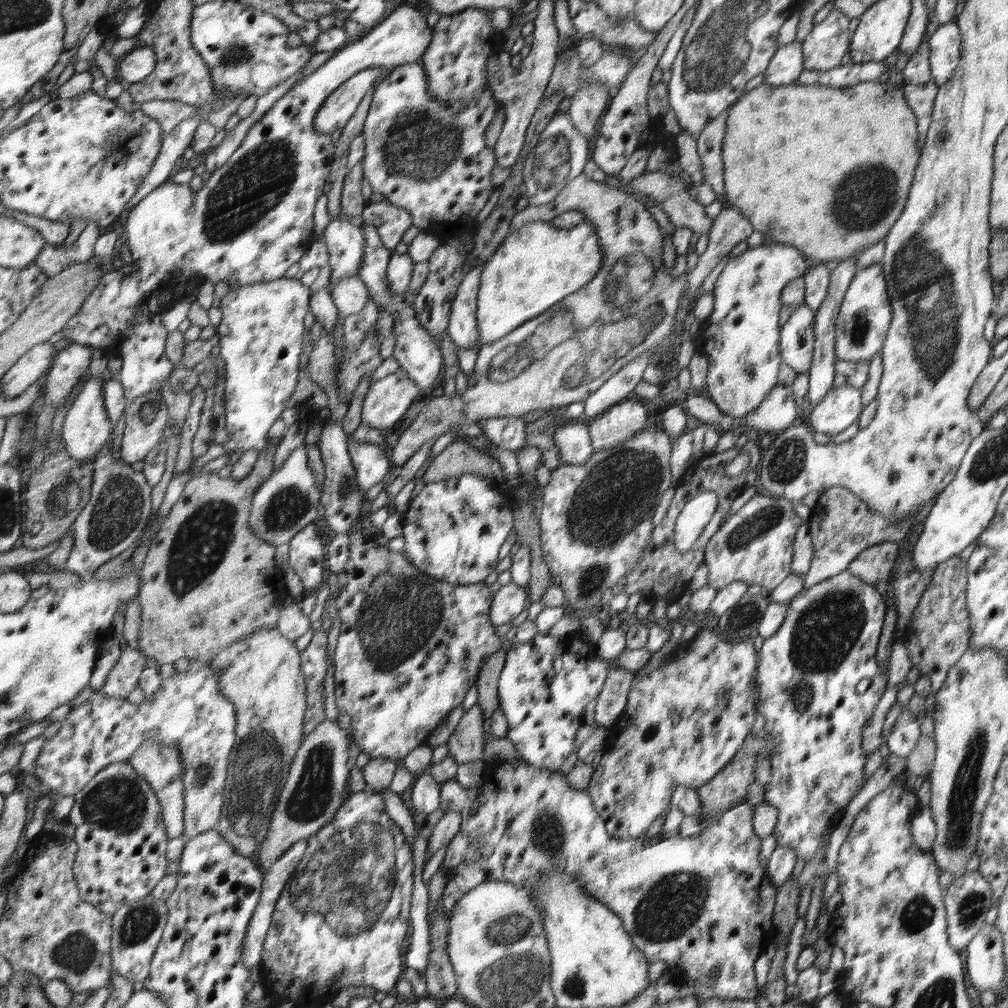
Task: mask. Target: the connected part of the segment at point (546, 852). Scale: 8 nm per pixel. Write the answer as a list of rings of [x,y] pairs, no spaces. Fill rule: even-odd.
[[[524,759],[519,761],[498,764],[498,766],[486,766],[483,774],[482,783],[475,788],[465,788],[458,783],[456,779],[444,781],[440,787],[440,810],[445,813],[448,811],[458,811],[461,814],[461,824],[456,836],[446,846],[446,856],[440,864],[440,870],[444,869],[446,877],[449,878],[441,897],[443,902],[443,910],[453,912],[453,907],[459,900],[472,888],[476,888],[479,884],[486,881],[504,881],[515,884],[516,886],[533,890],[539,876],[555,876],[555,874],[569,874],[574,880],[579,880],[583,884],[583,890],[592,898],[607,905],[612,912],[615,912],[622,918],[623,927],[631,933],[635,947],[644,952],[649,964],[663,960],[667,964],[667,968],[673,971],[672,979],[686,980],[690,979],[695,982],[695,994],[697,1002],[703,1001],[708,997],[713,999],[752,999],[756,998],[756,980],[754,980],[754,962],[758,958],[758,954],[764,950],[764,946],[768,942],[764,942],[770,934],[770,926],[772,926],[772,908],[775,907],[774,898],[776,898],[775,884],[771,883],[771,878],[767,876],[768,861],[760,863],[760,845],[761,840],[754,834],[752,826],[752,813],[754,806],[762,805],[763,802],[763,785],[748,787],[748,800],[744,803],[731,808],[730,811],[723,812],[716,819],[709,821],[703,826],[702,833],[698,837],[680,837],[672,836],[643,836],[643,839],[622,840],[613,837],[607,832],[606,821],[599,815],[599,811],[595,808],[591,795],[586,790],[573,789],[566,779],[566,775],[560,771],[551,771],[548,769],[536,768],[536,765],[526,764]],[[717,968],[717,975],[711,981],[711,972]]]

